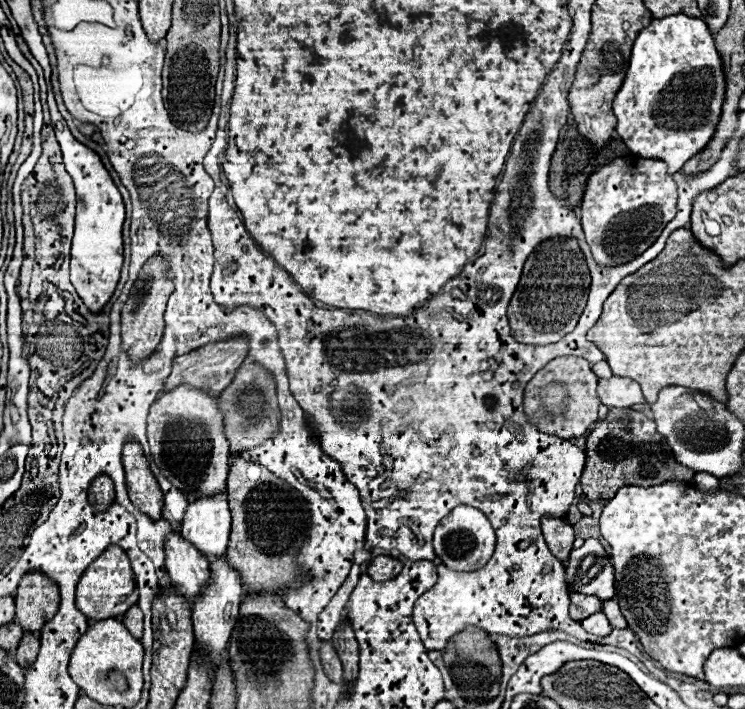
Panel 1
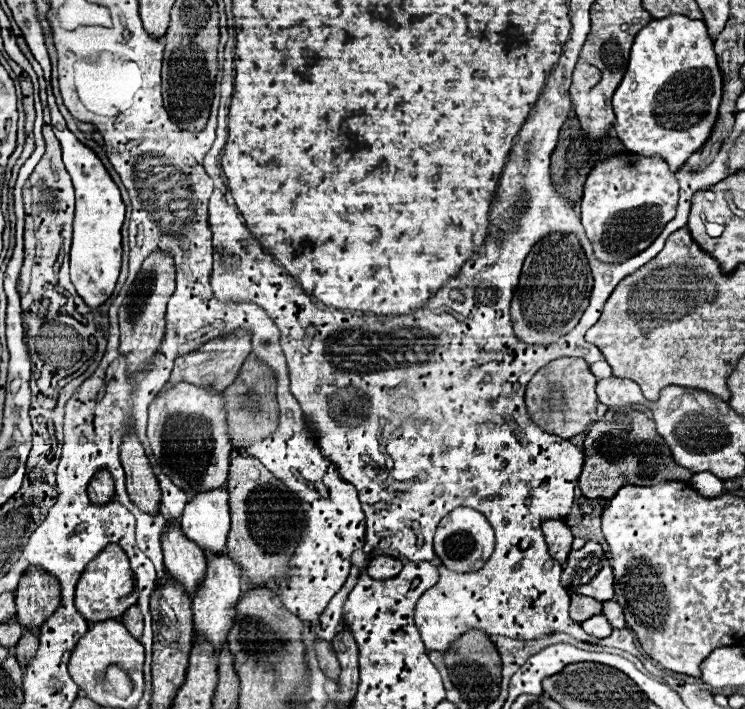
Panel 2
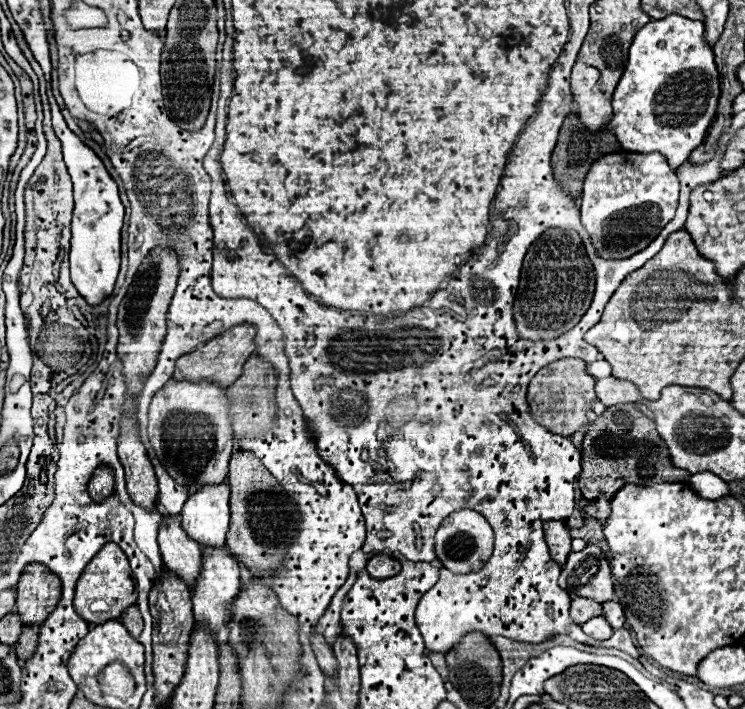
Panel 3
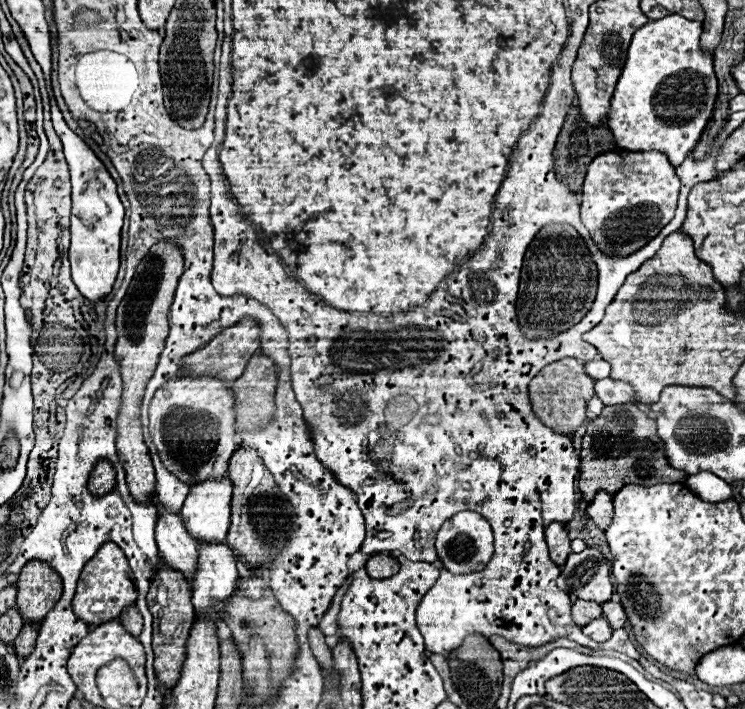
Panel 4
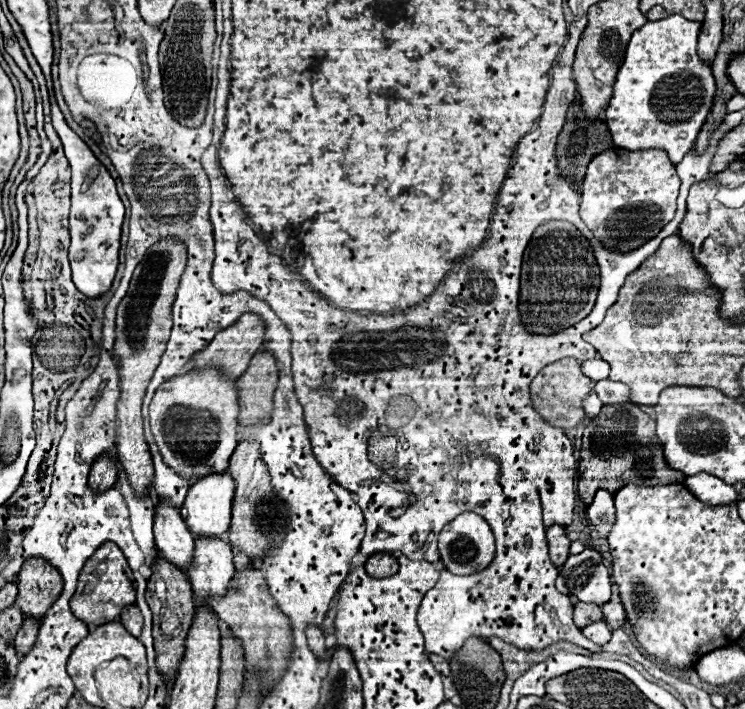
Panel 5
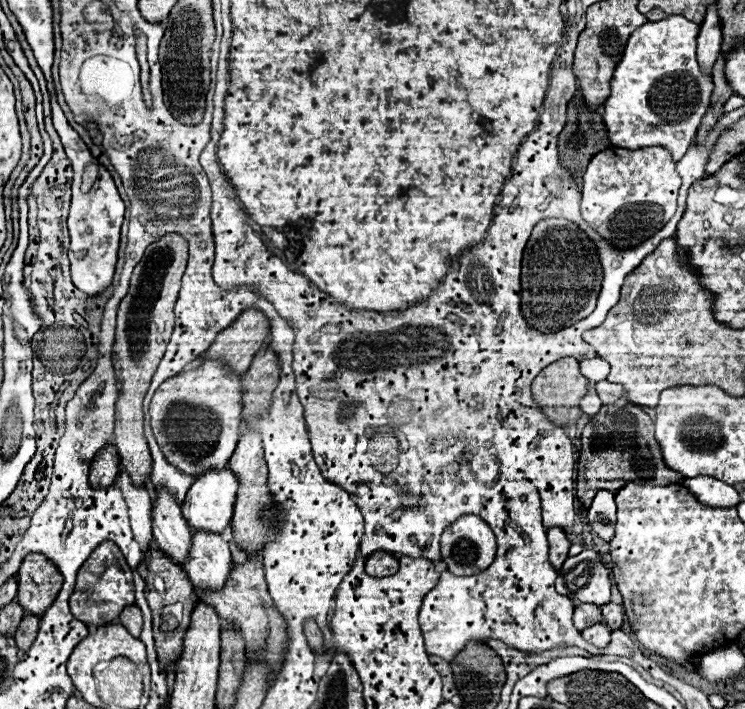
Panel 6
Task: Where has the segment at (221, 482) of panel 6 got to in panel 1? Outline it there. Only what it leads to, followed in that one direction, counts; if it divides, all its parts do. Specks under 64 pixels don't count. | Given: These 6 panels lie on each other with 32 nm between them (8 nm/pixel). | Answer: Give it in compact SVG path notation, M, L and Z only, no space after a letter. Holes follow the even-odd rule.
M226 494L200 498L186 508L182 520L182 538L196 546L208 558L224 558L230 534L230 510Z

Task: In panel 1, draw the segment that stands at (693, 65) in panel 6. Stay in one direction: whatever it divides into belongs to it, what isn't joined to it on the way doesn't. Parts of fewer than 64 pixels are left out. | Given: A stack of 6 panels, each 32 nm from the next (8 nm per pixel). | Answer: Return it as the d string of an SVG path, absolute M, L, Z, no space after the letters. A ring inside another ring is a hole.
M674 14L660 20L652 20L650 26L640 30L634 46L630 68L620 92L614 98L614 116L618 118L616 132L624 144L640 158L656 158L668 164L668 174L676 174L682 166L702 152L712 140L720 122L722 104L726 94L726 74L720 54L714 44L714 36L702 18L686 14Z

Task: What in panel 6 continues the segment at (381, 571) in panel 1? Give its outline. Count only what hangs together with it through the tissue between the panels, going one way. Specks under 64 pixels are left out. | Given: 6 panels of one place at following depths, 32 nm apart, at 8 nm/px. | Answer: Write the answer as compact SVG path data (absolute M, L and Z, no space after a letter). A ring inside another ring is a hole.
M376 552L376 554L370 554L368 560L366 560L366 572L370 576L392 576L398 572L398 560L388 554L388 552Z

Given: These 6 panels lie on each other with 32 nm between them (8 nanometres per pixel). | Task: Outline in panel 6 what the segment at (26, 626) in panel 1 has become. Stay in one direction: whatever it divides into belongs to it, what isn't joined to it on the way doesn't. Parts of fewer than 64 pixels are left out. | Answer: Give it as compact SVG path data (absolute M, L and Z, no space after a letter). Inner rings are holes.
M40 554L24 558L18 570L16 602L26 614L42 616L62 590L62 574Z

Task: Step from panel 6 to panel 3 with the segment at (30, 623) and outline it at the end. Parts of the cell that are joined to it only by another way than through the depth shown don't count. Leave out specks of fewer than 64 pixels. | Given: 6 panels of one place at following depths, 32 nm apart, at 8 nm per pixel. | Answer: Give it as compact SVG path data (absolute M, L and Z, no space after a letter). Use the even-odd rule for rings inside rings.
M30 626L30 628L24 628L18 642L16 642L16 656L20 662L26 662L34 656L38 648L38 626Z

